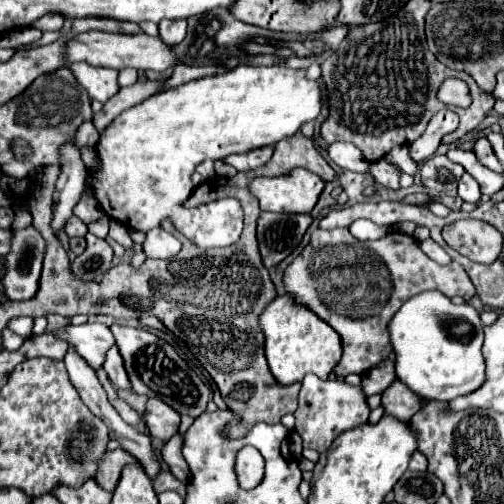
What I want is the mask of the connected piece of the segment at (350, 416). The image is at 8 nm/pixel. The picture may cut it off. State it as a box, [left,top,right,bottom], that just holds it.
[295,374,371,452]

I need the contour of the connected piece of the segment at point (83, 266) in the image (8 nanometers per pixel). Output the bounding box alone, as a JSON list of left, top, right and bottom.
[69,232,113,282]

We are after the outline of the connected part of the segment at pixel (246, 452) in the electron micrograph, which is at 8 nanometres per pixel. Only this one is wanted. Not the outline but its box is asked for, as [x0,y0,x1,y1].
[237,446,263,490]

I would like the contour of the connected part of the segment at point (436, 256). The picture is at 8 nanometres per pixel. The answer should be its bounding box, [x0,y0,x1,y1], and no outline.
[421,238,451,264]

